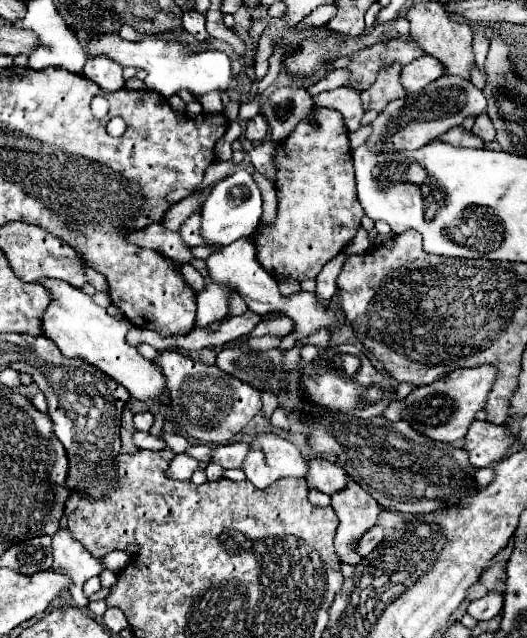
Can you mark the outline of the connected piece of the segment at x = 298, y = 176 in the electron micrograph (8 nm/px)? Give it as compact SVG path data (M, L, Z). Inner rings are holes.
M313 108L309 118L311 116L317 120L317 128L307 120L301 120L275 148L275 190L277 198L287 200L277 206L275 220L259 226L253 236L257 262L275 280L277 276L299 282L305 278L317 278L323 266L353 240L361 226L361 218L365 216L355 192L349 132L341 114L329 108ZM335 198L341 198L341 206ZM275 252L283 264L275 264Z

